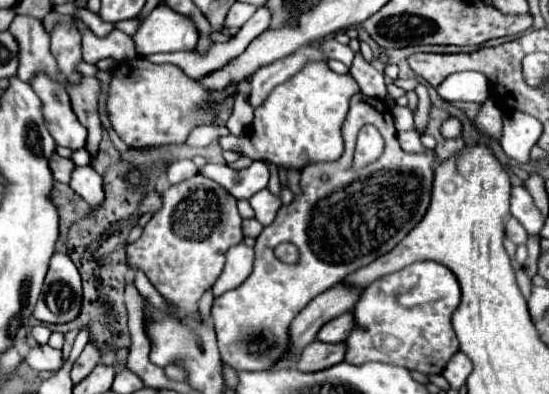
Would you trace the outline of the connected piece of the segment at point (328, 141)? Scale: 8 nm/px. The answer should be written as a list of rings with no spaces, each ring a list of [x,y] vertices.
[[[311,62],[289,82],[277,86],[255,110],[251,132],[243,140],[231,134],[221,138],[223,150],[239,150],[253,160],[271,160],[283,168],[303,168],[309,162],[331,162],[343,152],[341,124],[349,110],[349,98],[359,92],[351,74],[333,72],[327,62]]]

